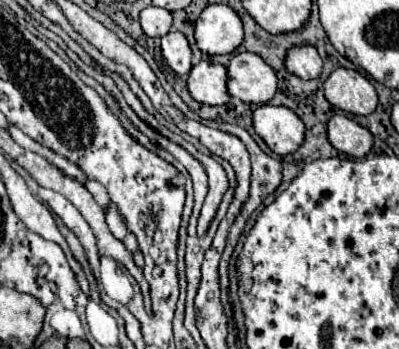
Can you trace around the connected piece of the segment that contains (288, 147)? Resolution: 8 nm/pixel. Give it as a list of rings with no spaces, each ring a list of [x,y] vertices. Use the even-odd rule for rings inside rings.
[[[273,105],[255,109],[253,129],[277,155],[289,155],[297,151],[305,135],[303,121],[291,109]]]

